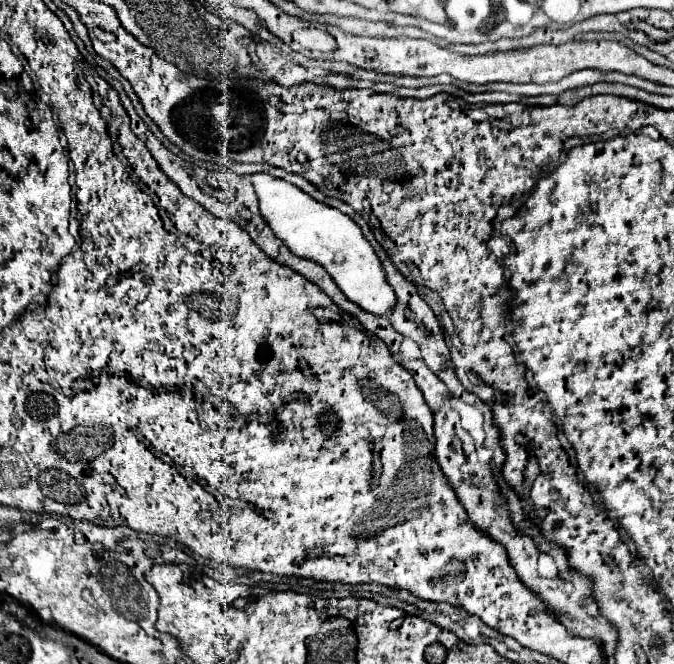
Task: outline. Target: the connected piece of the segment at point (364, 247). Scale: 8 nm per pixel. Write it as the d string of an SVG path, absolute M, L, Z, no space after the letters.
M253 174L251 180L259 196L259 208L265 222L295 256L321 264L347 300L357 304L361 310L375 316L385 316L395 308L397 296L387 282L379 256L363 236L361 228L347 214L313 200L297 186L273 178L271 174Z

